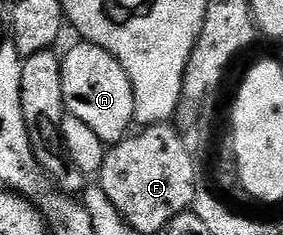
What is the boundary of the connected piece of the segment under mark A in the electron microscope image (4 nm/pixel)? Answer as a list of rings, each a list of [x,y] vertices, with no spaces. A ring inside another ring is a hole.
[[[88,43],[77,44],[81,45],[71,46],[61,57],[63,99],[68,116],[83,119],[83,123],[87,123],[87,127],[91,127],[91,131],[95,131],[95,135],[99,135],[99,139],[103,139],[106,146],[112,147],[118,141],[123,141],[130,136],[135,125],[133,119],[135,115],[135,95],[131,87],[131,79],[127,79],[127,71],[123,71],[121,64],[103,47]]]

